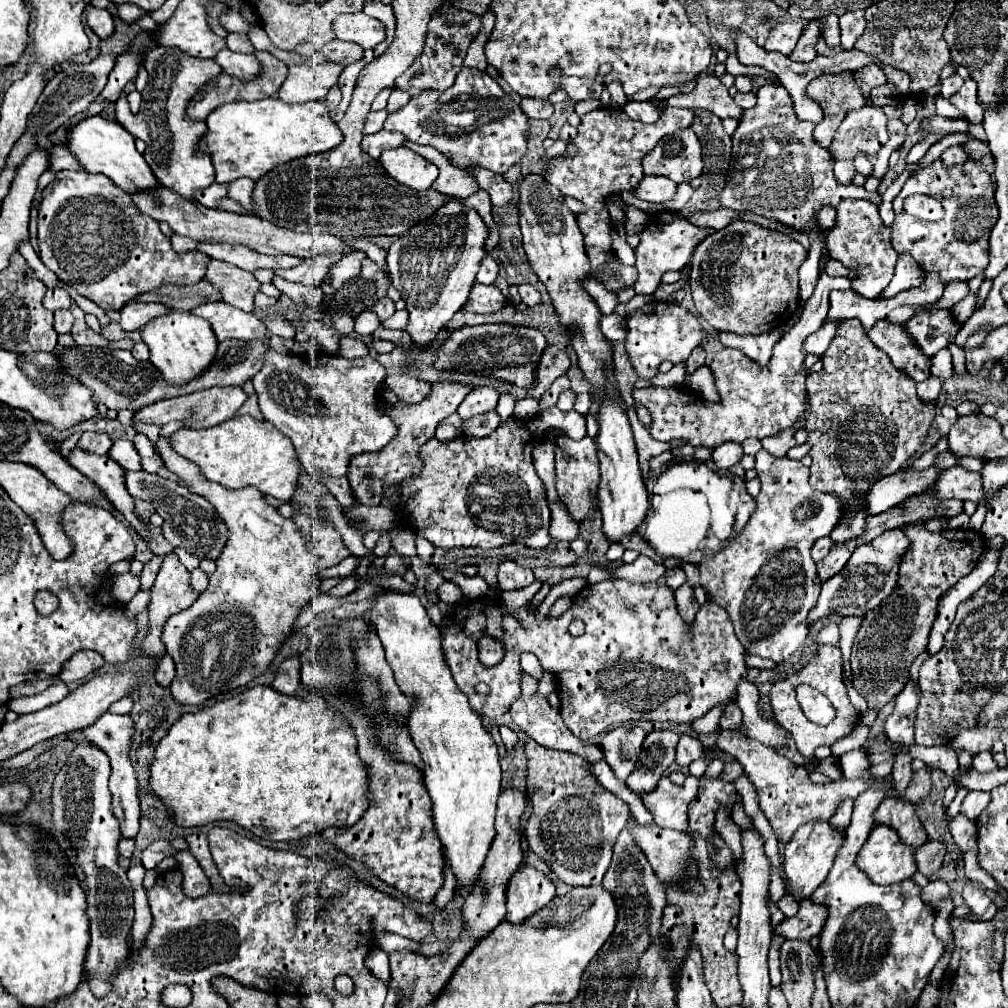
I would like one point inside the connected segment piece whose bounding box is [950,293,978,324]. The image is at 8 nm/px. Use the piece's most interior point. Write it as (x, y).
(964, 309)

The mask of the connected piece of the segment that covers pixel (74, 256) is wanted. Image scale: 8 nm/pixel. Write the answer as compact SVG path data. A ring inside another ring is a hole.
M60 170L50 186L44 188L38 216L38 242L40 260L46 268L54 270L58 278L76 288L76 292L104 310L122 310L130 298L160 288L162 284L192 286L206 274L210 256L198 250L178 254L170 246L170 238L158 228L158 222L140 210L132 202L130 194L118 188L110 178L102 174L90 174L86 170Z

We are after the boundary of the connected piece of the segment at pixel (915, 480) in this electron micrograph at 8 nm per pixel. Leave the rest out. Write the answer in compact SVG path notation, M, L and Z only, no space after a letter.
M930 466L922 472L904 470L900 474L884 476L876 484L872 484L872 488L864 494L862 510L868 516L886 512L886 510L894 508L898 502L902 502L902 498L918 494L918 490L922 490L922 486L928 486L930 482L934 482L936 476L938 476L938 468L934 468L934 466Z

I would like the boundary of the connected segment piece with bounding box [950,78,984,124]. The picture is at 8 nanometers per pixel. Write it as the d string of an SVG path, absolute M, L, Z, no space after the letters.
M968 78L964 82L964 86L950 98L950 102L964 112L966 120L972 124L980 124L982 122L982 106L978 104L978 88L976 82L972 78Z

